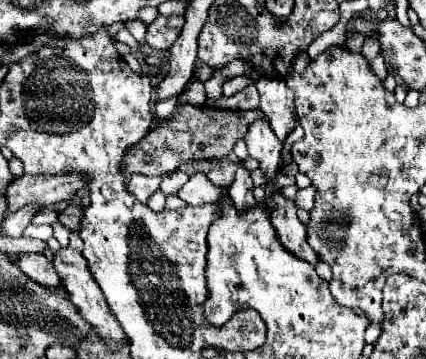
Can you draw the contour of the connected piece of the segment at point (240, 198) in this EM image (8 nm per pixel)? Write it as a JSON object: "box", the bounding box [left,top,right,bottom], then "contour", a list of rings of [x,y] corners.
{"box":[230,162,256,210],"contour":[[[242,162],[236,168],[236,178],[234,178],[230,188],[232,188],[230,190],[230,198],[234,200],[236,206],[240,206],[240,210],[244,206],[254,206],[256,204],[256,200],[252,196],[252,188],[254,188],[252,176],[250,176],[250,170],[246,166],[242,166]]]}

